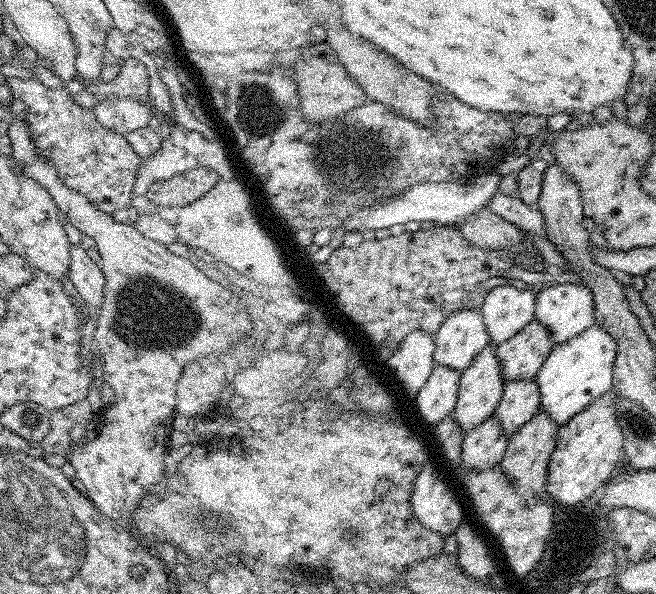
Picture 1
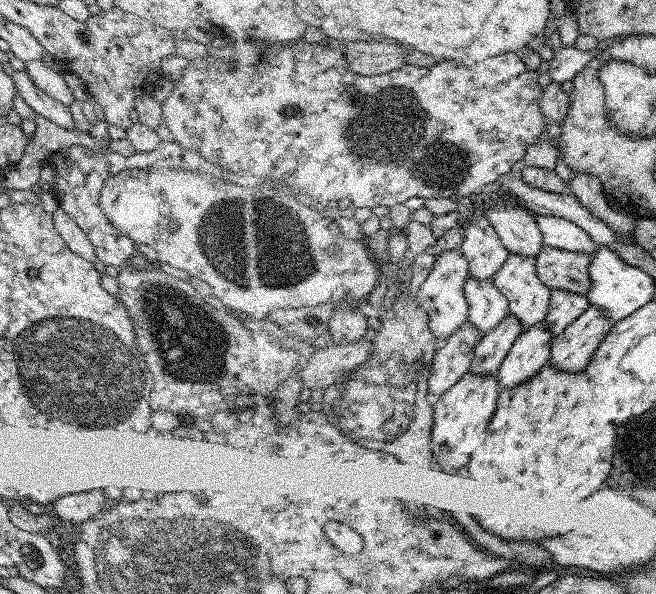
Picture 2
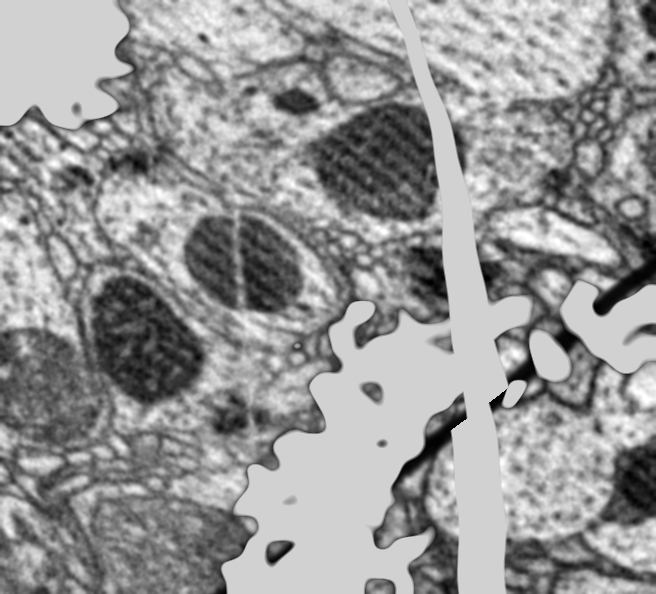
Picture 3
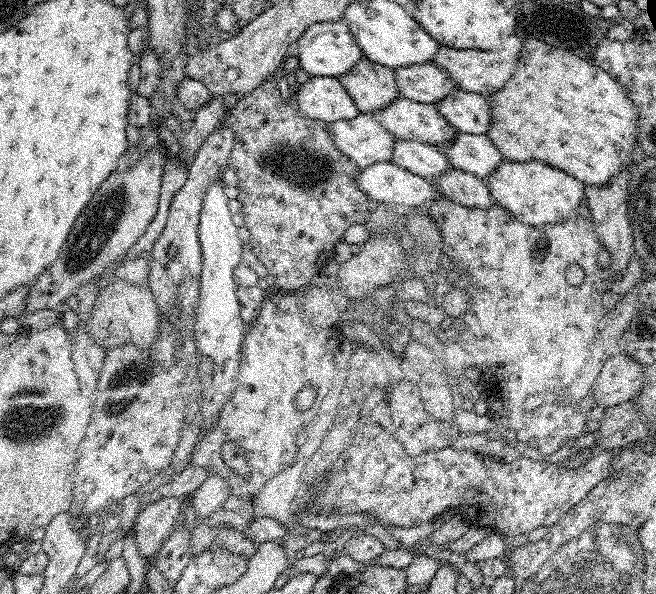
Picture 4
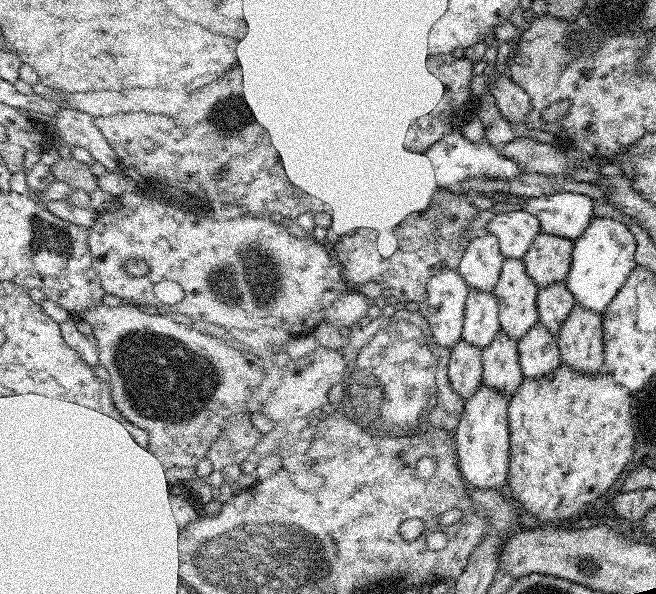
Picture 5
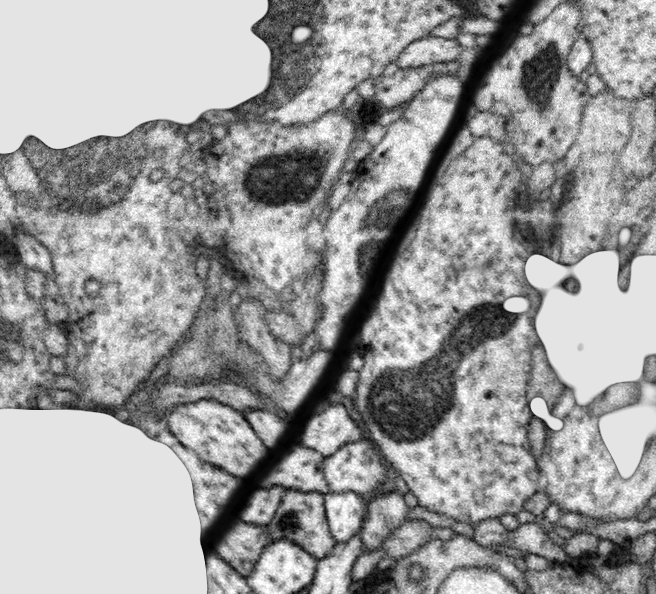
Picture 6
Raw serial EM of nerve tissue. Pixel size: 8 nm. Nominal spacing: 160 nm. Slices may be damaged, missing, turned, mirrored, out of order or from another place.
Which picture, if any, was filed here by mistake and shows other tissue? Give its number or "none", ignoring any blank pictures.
none

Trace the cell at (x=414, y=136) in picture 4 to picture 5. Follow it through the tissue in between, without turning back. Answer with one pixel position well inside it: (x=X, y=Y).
(x=518, y=293)

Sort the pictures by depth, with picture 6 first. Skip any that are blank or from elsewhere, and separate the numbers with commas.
6, 2, 3, 5, 1, 4

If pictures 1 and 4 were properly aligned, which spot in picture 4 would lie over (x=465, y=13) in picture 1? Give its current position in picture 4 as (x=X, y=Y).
(x=27, y=178)

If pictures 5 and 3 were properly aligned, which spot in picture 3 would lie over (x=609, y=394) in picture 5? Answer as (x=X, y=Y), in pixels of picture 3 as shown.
(x=587, y=459)

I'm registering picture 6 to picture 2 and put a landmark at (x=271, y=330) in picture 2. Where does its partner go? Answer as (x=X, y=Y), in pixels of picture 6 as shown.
(x=307, y=247)

